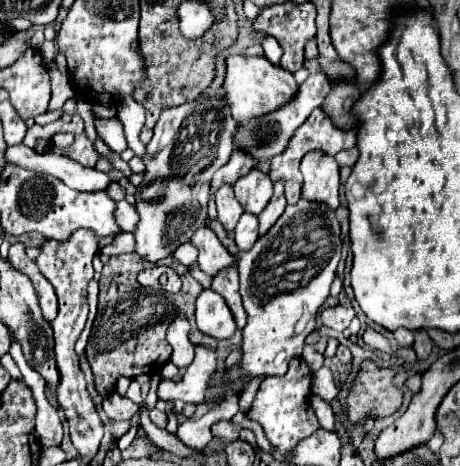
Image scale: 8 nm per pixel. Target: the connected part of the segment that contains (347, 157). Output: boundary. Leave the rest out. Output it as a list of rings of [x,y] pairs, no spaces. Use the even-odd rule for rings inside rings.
[[[351,148],[349,152],[339,152],[335,156],[335,160],[337,160],[339,166],[353,166],[357,162],[357,156],[359,156],[359,150],[357,148]]]

